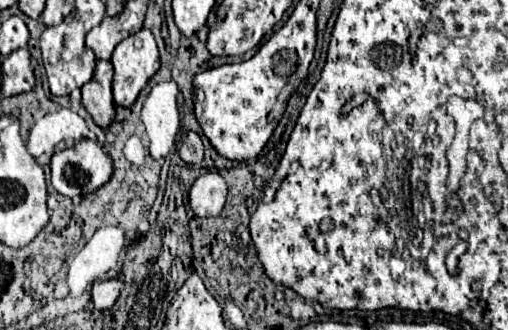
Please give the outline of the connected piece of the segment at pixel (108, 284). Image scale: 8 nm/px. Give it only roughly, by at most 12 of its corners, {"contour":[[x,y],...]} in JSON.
{"contour":[[123,281],[93,283],[93,303],[97,309],[111,309]]}

